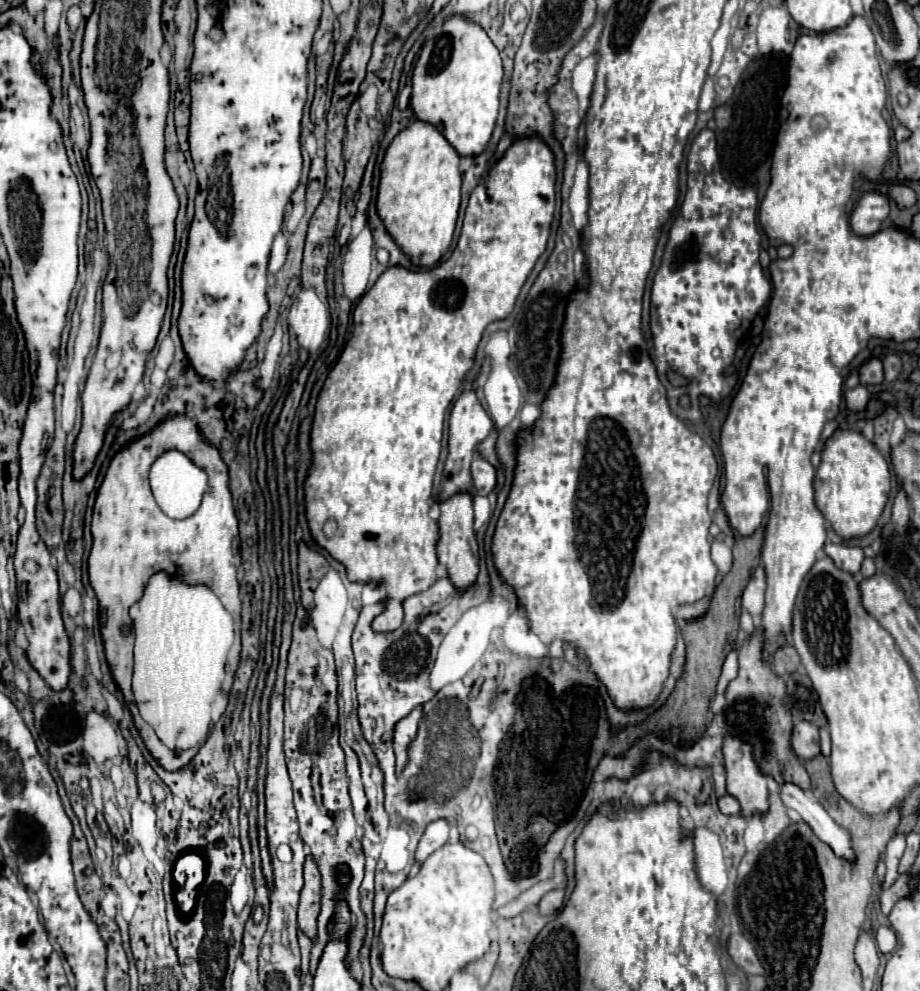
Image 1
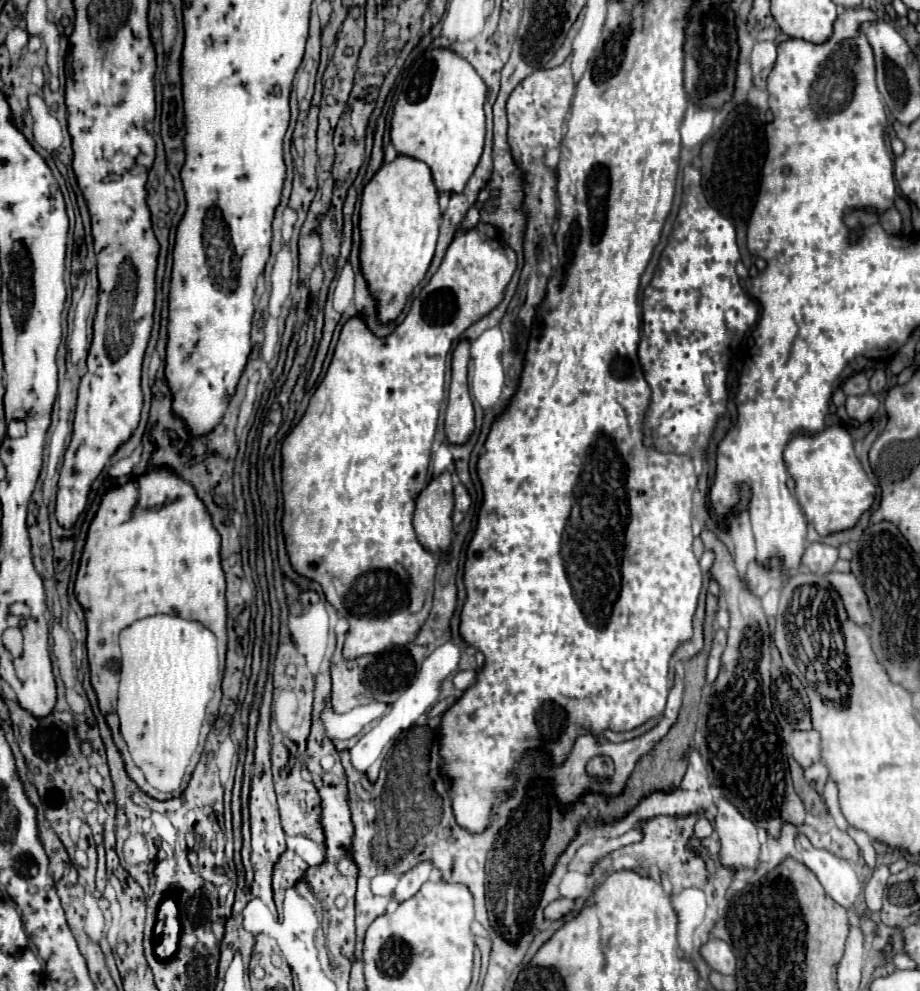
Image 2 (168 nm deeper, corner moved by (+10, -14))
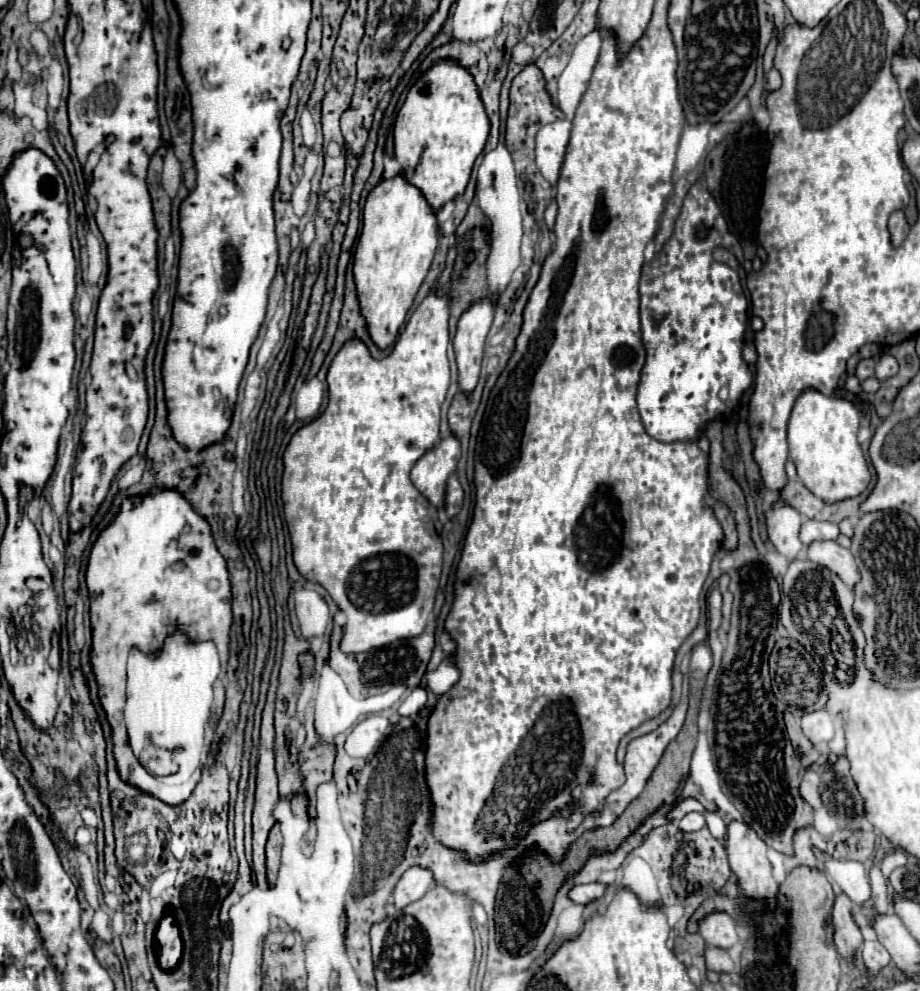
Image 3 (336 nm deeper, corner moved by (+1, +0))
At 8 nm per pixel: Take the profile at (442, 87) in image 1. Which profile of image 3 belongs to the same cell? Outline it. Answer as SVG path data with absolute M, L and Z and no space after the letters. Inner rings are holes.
M451 57L435 61L409 89L405 103L397 113L393 135L395 157L403 167L401 173L405 173L405 177L409 177L409 181L413 181L413 185L417 185L425 197L429 197L429 205L433 205L435 211L439 211L445 201L461 195L469 183L473 163L481 155L489 137L489 117L485 113L473 73Z

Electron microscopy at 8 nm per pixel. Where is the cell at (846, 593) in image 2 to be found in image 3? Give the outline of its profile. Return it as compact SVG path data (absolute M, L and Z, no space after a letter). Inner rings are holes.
M821 541L813 543L807 549L807 555L811 561L817 561L819 565L825 565L829 571L837 573L845 585L851 589L861 581L861 573L857 569L857 563L849 549L843 549L835 541Z

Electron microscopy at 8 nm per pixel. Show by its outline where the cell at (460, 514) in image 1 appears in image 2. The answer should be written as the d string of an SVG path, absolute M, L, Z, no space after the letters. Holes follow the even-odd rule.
M444 471L442 475L434 477L422 491L420 495L416 495L416 511L414 511L414 529L418 535L418 541L428 549L428 551L436 551L440 549L442 553L450 551L450 539L452 539L452 509L454 509L454 495L452 495L452 481L450 481L450 473Z

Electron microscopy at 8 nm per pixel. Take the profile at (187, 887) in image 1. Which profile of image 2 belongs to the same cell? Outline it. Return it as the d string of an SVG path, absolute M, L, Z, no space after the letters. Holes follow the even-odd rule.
M166 899L156 917L154 925L154 947L158 959L170 959L178 949L180 937L180 923L178 923L178 909L174 899Z

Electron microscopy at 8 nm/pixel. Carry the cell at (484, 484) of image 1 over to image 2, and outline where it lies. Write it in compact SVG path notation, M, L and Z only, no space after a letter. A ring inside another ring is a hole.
M462 483L454 485L454 513L452 513L454 525L458 525L464 519L468 507L470 507L470 495L468 495L468 491L464 489Z

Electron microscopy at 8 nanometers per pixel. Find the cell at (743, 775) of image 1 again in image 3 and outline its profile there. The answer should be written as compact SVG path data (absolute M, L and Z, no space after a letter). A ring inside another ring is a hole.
M743 819L731 821L727 825L727 841L725 841L725 849L729 855L729 865L733 869L733 873L739 879L739 885L743 889L745 897L753 897L753 899L765 899L771 905L775 905L775 895L777 895L777 883L773 879L771 873L771 863L767 859L767 843L757 835L757 831L747 825Z

